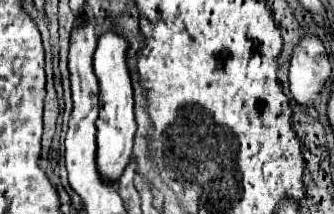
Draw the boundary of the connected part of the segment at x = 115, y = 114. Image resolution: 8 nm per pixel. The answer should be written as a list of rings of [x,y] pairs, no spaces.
[[[107,31],[99,37],[99,45],[95,51],[95,73],[99,79],[99,119],[97,119],[97,167],[99,173],[111,183],[115,183],[123,169],[127,167],[131,159],[133,149],[133,135],[135,135],[135,117],[133,117],[133,87],[131,87],[131,75],[127,67],[127,51],[129,41],[115,33]]]

